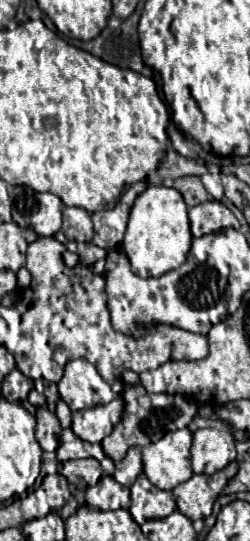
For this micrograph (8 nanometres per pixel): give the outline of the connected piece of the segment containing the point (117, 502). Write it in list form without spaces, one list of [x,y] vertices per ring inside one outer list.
[[[102,476],[96,486],[86,490],[86,504],[98,510],[128,510],[131,505],[130,490],[118,484],[112,476]]]

